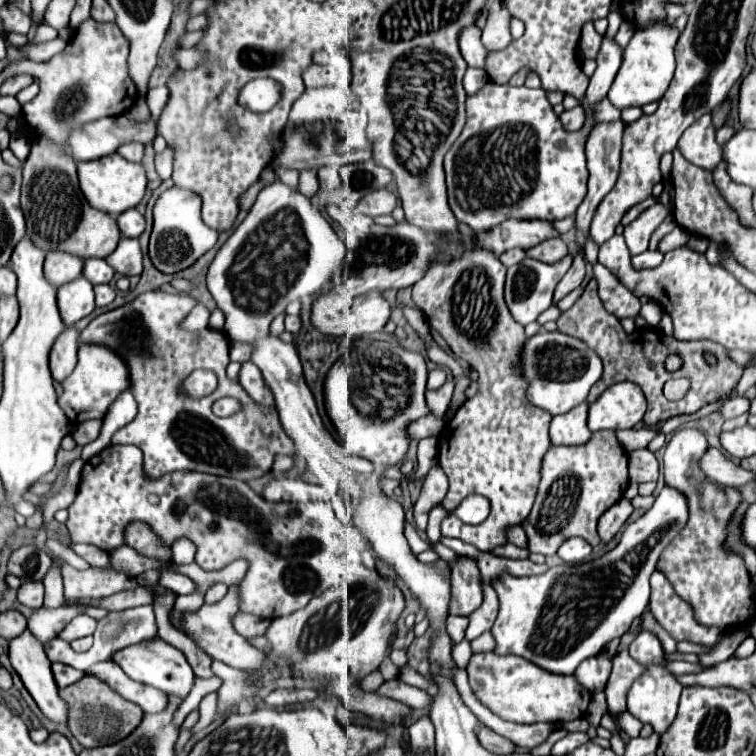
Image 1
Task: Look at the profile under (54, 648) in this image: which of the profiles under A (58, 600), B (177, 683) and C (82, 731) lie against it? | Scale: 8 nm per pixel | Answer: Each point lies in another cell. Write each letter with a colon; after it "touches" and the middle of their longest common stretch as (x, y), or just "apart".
A: apart
B: touches (131, 644)
C: touches (69, 665)

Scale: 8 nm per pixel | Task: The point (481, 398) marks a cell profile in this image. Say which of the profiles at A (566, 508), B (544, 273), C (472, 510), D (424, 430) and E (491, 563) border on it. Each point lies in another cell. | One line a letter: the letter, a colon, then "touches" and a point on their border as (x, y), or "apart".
A: touches (537, 483)
B: touches (506, 303)
C: touches (479, 522)
D: touches (442, 429)
E: touches (467, 542)

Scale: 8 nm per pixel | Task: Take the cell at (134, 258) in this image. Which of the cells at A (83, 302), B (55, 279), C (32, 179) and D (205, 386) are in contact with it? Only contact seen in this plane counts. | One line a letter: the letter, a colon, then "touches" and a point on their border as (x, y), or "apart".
A: apart
B: apart
C: touches (115, 248)
D: apart

